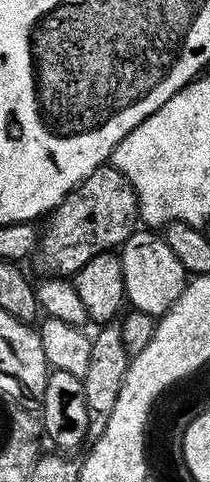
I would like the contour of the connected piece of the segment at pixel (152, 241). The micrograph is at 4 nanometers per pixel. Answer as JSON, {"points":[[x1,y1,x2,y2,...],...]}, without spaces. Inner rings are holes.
{"points":[[136,229,123,242,119,260,125,277,126,302,134,310,156,317,166,313,173,301,177,301,189,278,181,261,177,261,173,249,169,249,166,238,151,229]]}

